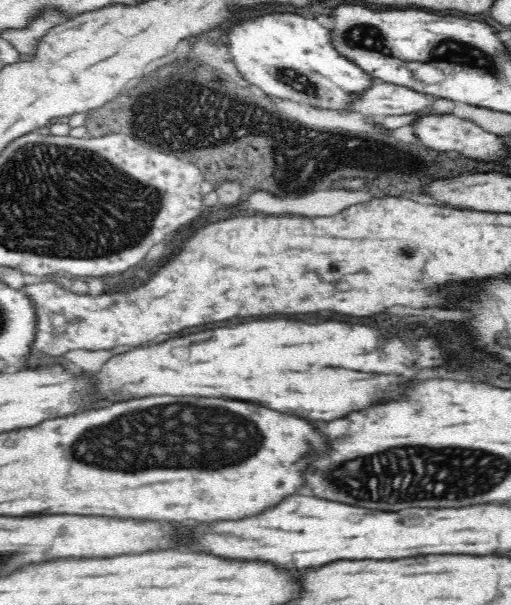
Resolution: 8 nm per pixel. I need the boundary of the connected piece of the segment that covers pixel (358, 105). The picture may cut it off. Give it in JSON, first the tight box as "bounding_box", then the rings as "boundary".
{"bounding_box":[350,81,432,119],"boundary":[[[379,81],[370,87],[370,91],[361,95],[350,111],[363,113],[368,119],[383,118],[424,111],[430,107],[432,100],[431,95],[409,87]]]}

